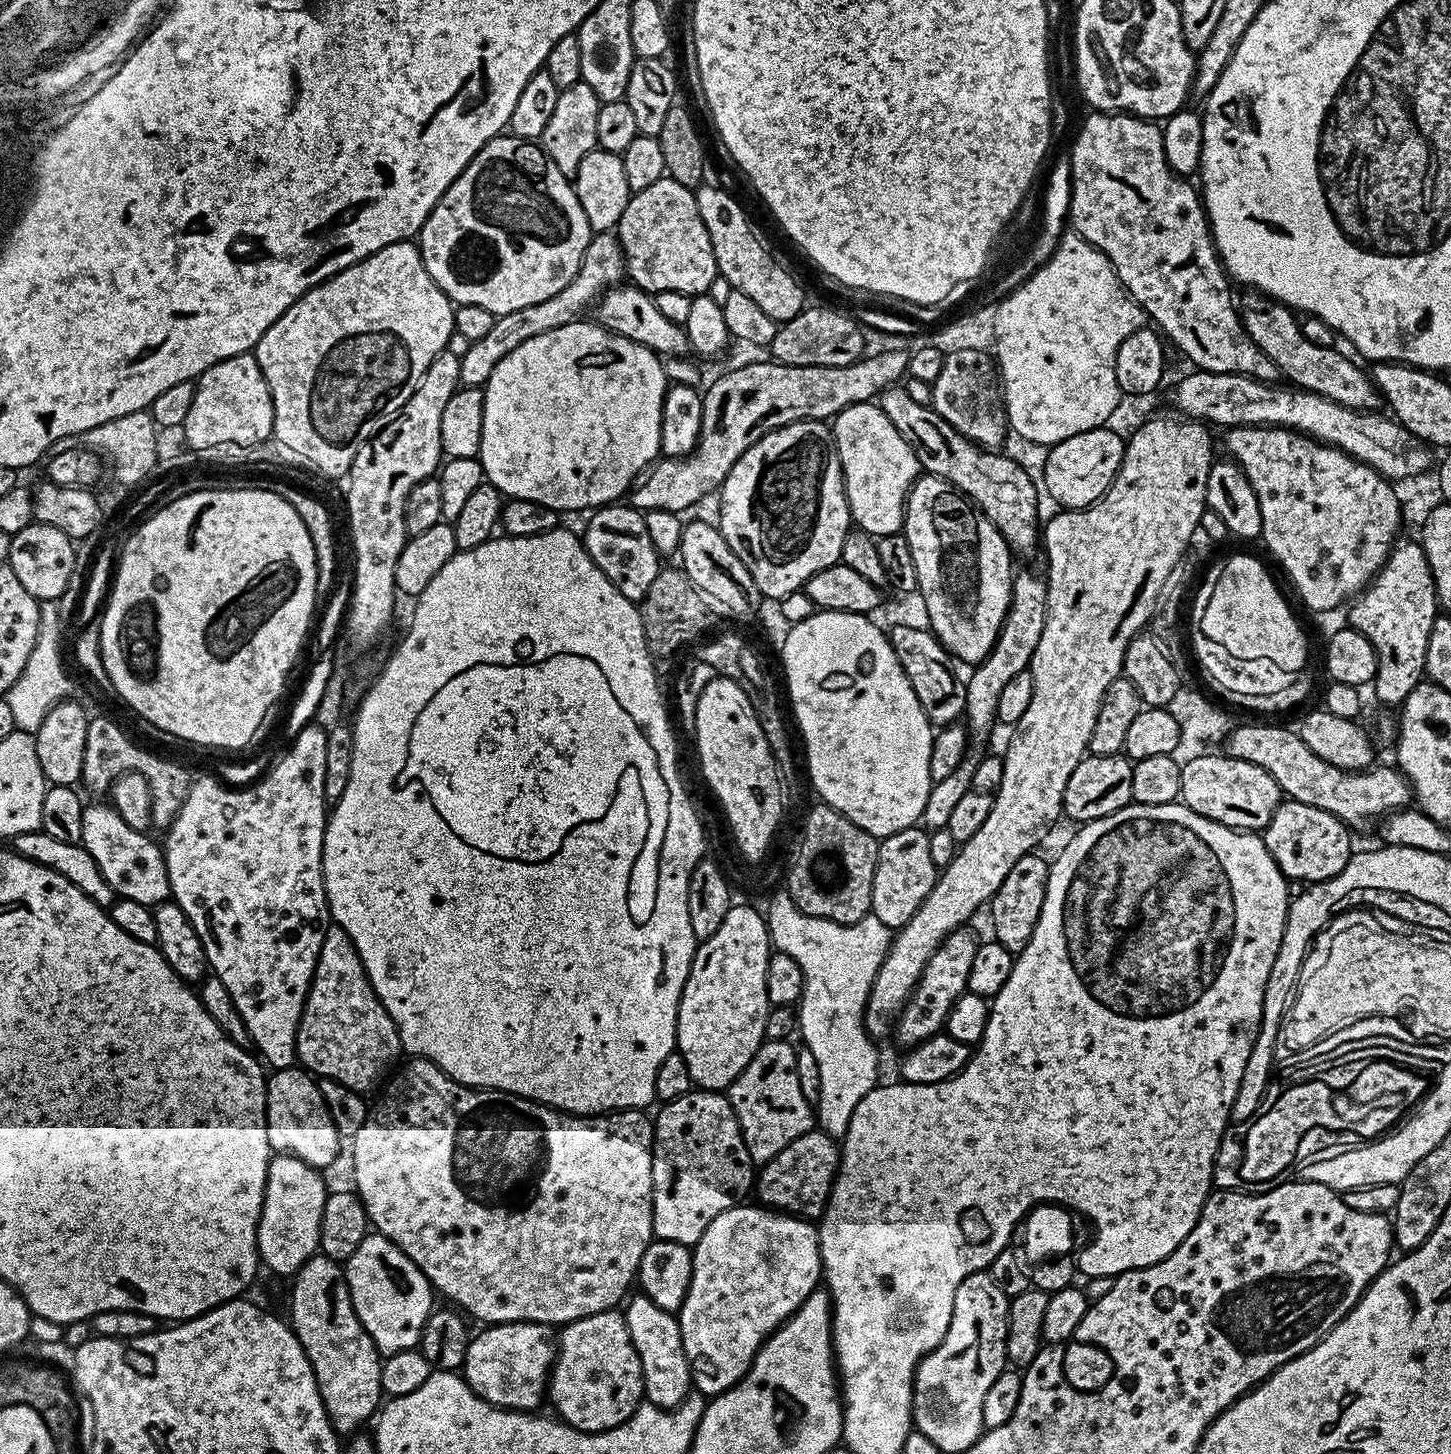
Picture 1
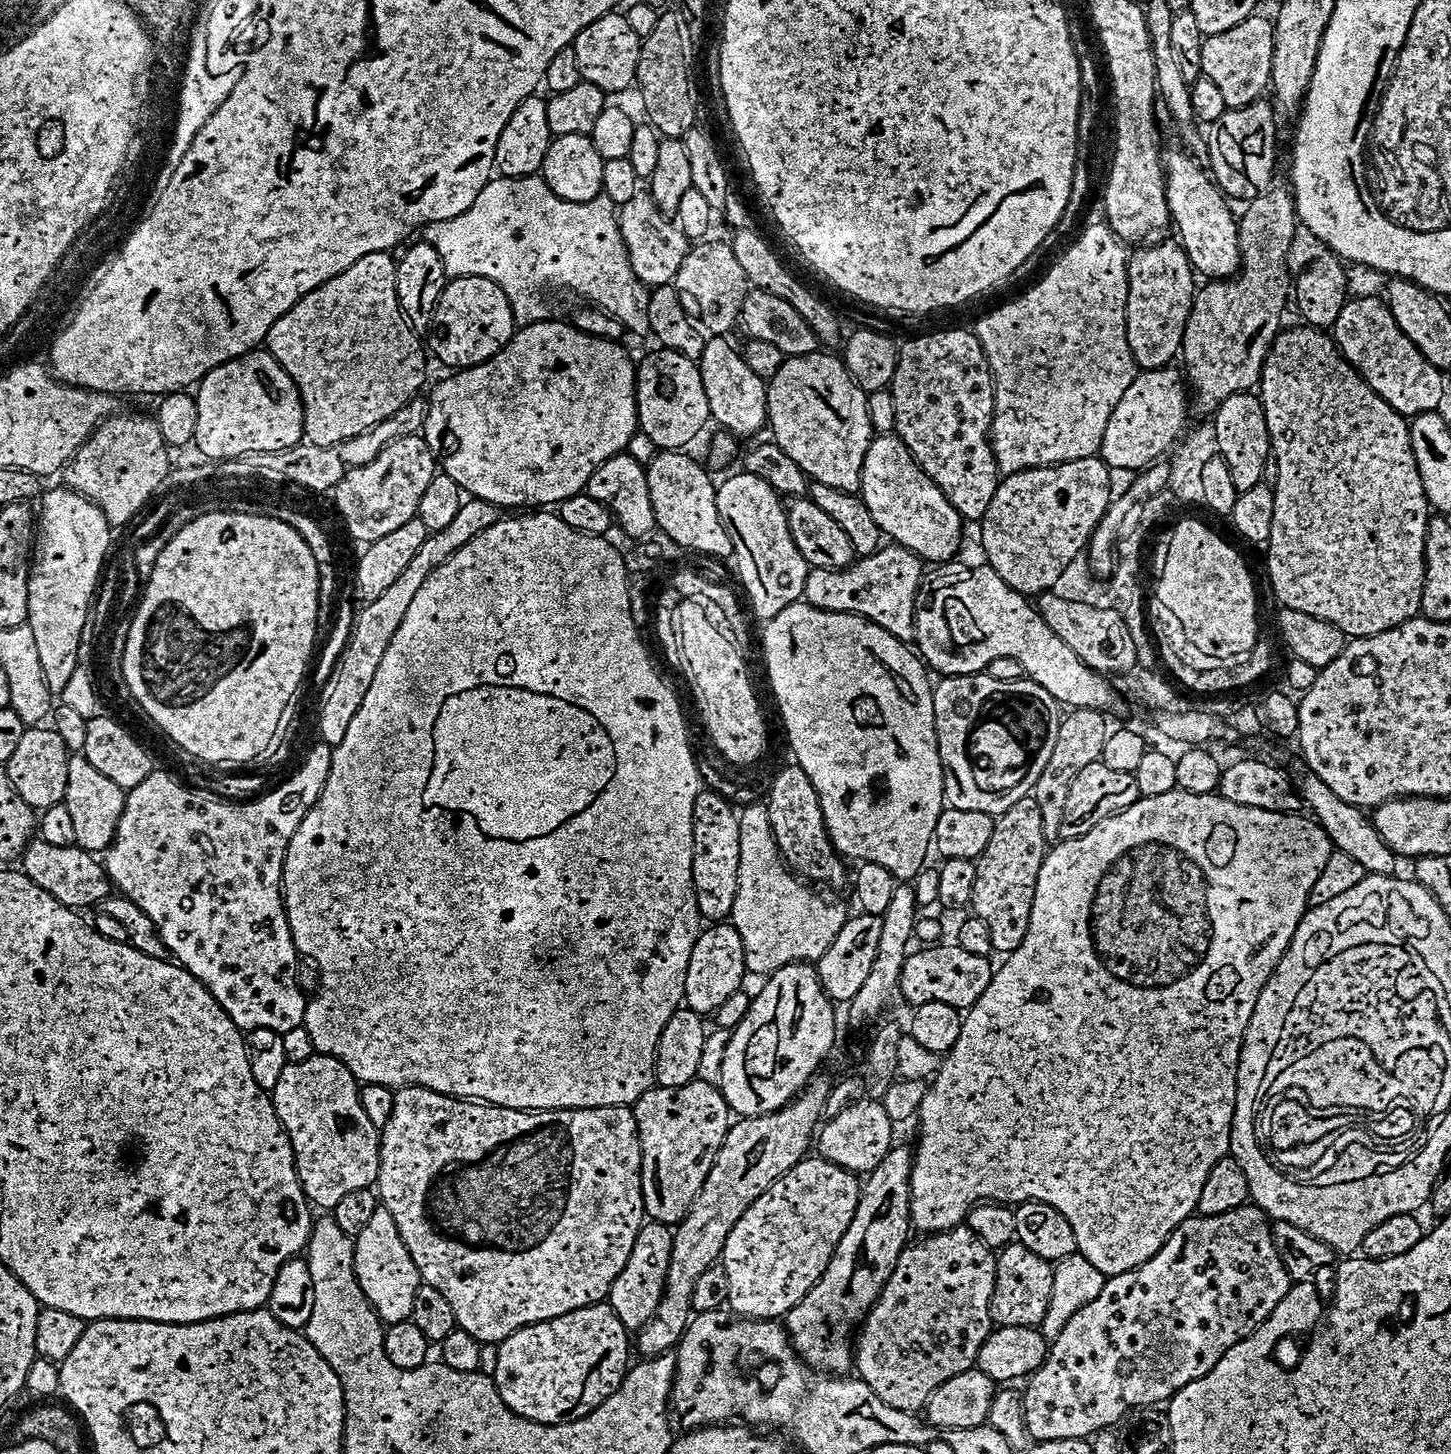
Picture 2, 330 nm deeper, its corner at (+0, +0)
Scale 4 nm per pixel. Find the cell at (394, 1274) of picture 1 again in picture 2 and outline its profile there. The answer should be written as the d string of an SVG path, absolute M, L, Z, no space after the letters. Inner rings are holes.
M382 1206L376 1207L366 1227L354 1237L354 1274L368 1304L385 1325L397 1324L411 1317L414 1294L422 1281L418 1266L414 1266L414 1258L410 1258L410 1250L406 1250L406 1242L402 1242L402 1234L398 1234L390 1210Z

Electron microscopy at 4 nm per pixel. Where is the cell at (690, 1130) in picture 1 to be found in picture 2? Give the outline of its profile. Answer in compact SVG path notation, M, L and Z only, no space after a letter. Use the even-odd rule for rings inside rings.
M691 1080L686 1086L661 1088L653 1086L641 1094L634 1105L636 1129L640 1135L640 1181L644 1211L657 1224L675 1226L690 1210L700 1192L702 1182L722 1146L730 1127L730 1109L719 1087L701 1080Z

